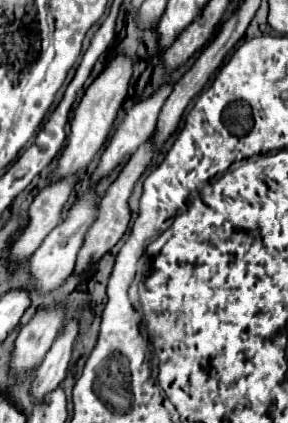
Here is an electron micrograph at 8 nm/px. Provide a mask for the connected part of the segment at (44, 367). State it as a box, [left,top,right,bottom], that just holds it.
[31,319,79,399]

